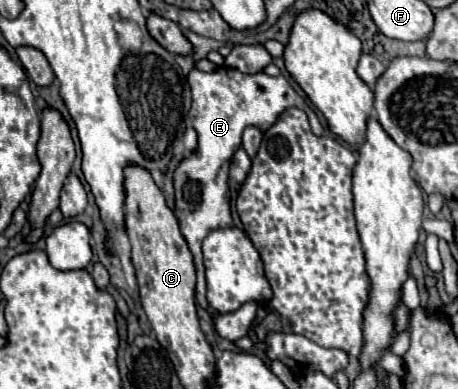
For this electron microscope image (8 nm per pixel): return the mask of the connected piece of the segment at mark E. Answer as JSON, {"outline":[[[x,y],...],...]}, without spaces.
{"outline":[[[193,68],[189,72],[189,86],[193,94],[193,106],[189,112],[191,126],[197,130],[199,146],[197,150],[185,158],[179,168],[173,174],[175,184],[175,216],[179,220],[181,234],[185,236],[189,250],[193,254],[193,262],[197,268],[197,302],[207,310],[209,304],[205,300],[203,290],[203,260],[199,260],[201,254],[201,242],[209,234],[209,230],[233,226],[231,212],[229,212],[229,186],[227,186],[227,170],[233,152],[241,146],[241,134],[247,126],[257,126],[263,132],[269,130],[277,122],[277,118],[291,106],[301,108],[311,124],[313,134],[321,136],[323,126],[319,124],[317,114],[311,110],[311,106],[293,90],[293,86],[287,82],[285,76],[267,76],[263,72],[259,74],[243,74],[235,68],[217,68],[215,72],[201,72]]]}

